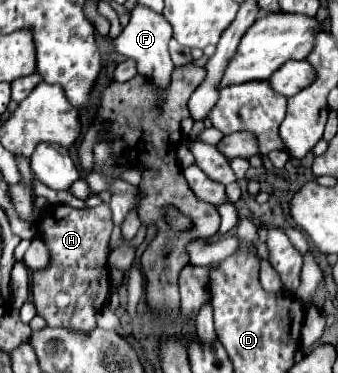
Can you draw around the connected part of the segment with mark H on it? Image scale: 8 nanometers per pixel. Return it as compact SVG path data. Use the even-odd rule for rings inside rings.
M106 204L76 210L70 206L48 208L40 222L38 232L50 250L50 266L34 272L32 300L38 314L52 328L72 328L88 334L96 328L96 312L106 304L110 294L110 274L106 268L106 248L112 234L112 212Z

